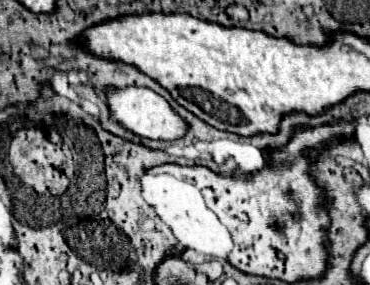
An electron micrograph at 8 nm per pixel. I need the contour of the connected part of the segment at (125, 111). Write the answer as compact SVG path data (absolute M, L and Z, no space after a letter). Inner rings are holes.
M127 87L123 91L113 91L107 95L107 103L111 107L113 119L123 123L129 131L137 133L139 137L147 137L147 139L163 139L163 141L171 141L171 139L179 139L185 135L187 125L185 121L169 107L169 103L153 93L151 89L141 89L141 87Z

